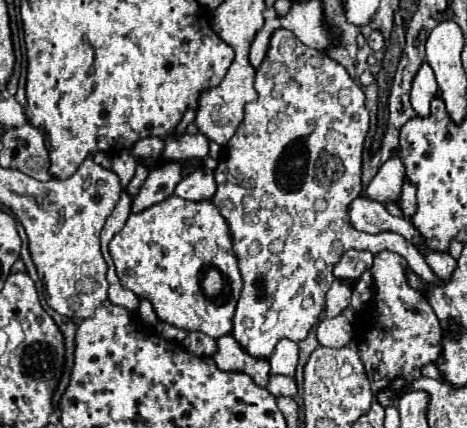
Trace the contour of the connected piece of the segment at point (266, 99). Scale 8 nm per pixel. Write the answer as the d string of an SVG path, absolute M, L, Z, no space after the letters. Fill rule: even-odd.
M278 28L270 38L264 62L256 70L254 88L258 92L258 100L246 104L244 120L238 132L222 148L214 171L218 188L212 202L230 224L234 254L238 256L240 274L244 280L244 288L234 312L232 336L248 354L270 358L272 350L282 338L300 342L308 336L310 328L318 324L318 316L324 310L326 292L334 282L332 268L350 248L370 250L372 254L378 254L382 250L398 252L406 258L410 270L416 270L424 282L442 280L432 274L432 268L424 262L424 256L412 246L412 242L400 238L400 234L388 232L388 236L382 238L358 232L350 226L348 206L362 192L360 166L364 138L368 132L368 110L364 106L364 92L348 76L346 68L332 60L328 54L304 46L290 30ZM372 240L378 240L378 248L372 248ZM306 298L312 298L310 308L302 308L302 302ZM270 310L280 312L278 324L268 332L262 332L262 324Z

